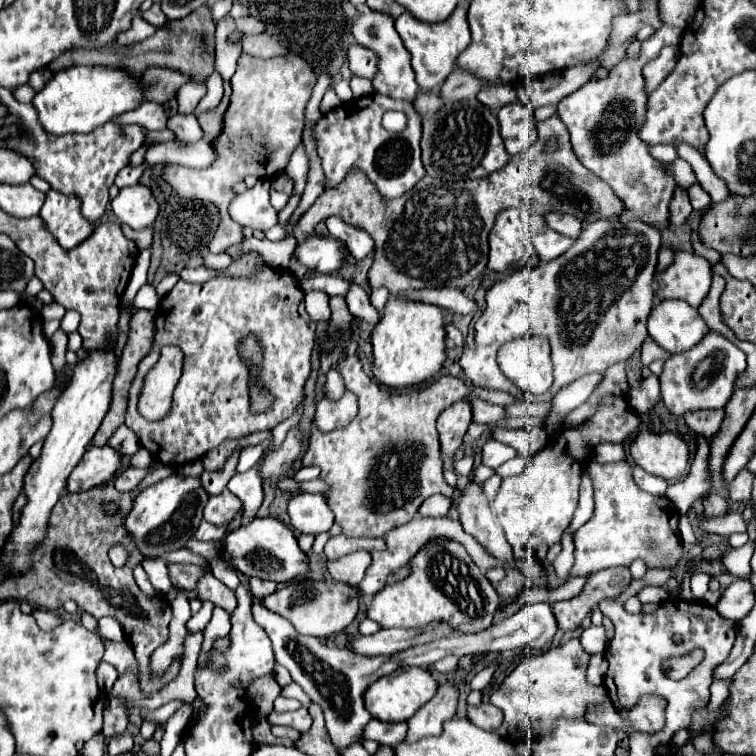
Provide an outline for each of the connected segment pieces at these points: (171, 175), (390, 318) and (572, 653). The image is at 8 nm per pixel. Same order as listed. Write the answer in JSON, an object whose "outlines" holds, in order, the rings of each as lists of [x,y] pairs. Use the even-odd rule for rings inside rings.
{"outlines":[[[[241,54],[237,72],[231,80],[233,94],[223,116],[223,130],[213,142],[219,158],[207,170],[191,170],[175,164],[167,166],[163,178],[177,190],[179,196],[205,200],[219,206],[221,222],[217,234],[209,242],[209,252],[221,254],[227,248],[243,242],[243,226],[231,220],[229,214],[223,214],[223,210],[229,210],[229,204],[235,198],[233,186],[249,174],[271,178],[285,170],[291,152],[301,142],[305,106],[311,98],[313,86],[315,74],[303,58],[277,56],[263,60]]],[[[389,296],[379,324],[371,330],[371,344],[373,344],[373,356],[375,356],[375,362],[373,362],[375,380],[391,388],[405,388],[425,380],[433,380],[435,376],[439,376],[445,362],[443,338],[445,338],[445,314],[439,306],[403,300],[399,296]]],[[[571,638],[555,648],[549,648],[543,654],[525,658],[499,686],[497,692],[491,694],[491,704],[503,710],[505,718],[497,734],[503,734],[509,742],[531,742],[527,732],[541,732],[551,726],[555,716],[567,718],[585,718],[587,708],[591,704],[607,702],[608,694],[605,686],[594,686],[585,680],[585,670],[591,654],[587,654],[579,642],[579,638]]]]}

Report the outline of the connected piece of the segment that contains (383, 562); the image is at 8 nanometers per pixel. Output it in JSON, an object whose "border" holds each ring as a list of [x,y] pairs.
{"border":[[[413,518],[411,522],[403,524],[401,528],[393,528],[391,532],[387,532],[385,536],[385,542],[387,542],[387,548],[383,552],[371,552],[373,556],[373,564],[366,571],[366,575],[361,584],[358,585],[361,588],[361,592],[365,596],[373,596],[373,592],[379,592],[379,588],[383,588],[387,584],[387,579],[392,575],[395,570],[399,570],[401,566],[407,564],[407,560],[411,560],[411,556],[415,556],[415,552],[419,552],[419,548],[435,538],[435,536],[451,536],[455,540],[459,540],[461,544],[465,544],[467,552],[471,554],[471,558],[475,560],[475,564],[479,564],[481,572],[485,572],[487,568],[491,566],[503,566],[499,564],[499,560],[491,560],[491,556],[487,556],[487,552],[483,552],[483,548],[479,548],[479,544],[475,544],[475,540],[471,540],[471,536],[467,536],[467,532],[463,532],[463,527],[459,520],[453,520],[451,518]]]}

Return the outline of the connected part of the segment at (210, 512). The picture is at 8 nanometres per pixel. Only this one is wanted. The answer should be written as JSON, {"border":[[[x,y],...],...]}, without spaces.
{"border":[[[223,490],[217,496],[211,496],[207,500],[207,506],[203,510],[203,518],[211,524],[229,524],[235,514],[241,508],[241,500],[233,496],[229,490]]]}

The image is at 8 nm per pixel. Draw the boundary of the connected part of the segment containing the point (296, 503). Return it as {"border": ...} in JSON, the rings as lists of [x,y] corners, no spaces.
{"border":[[[299,494],[289,500],[291,526],[301,534],[319,536],[333,526],[333,512],[321,494]]]}

